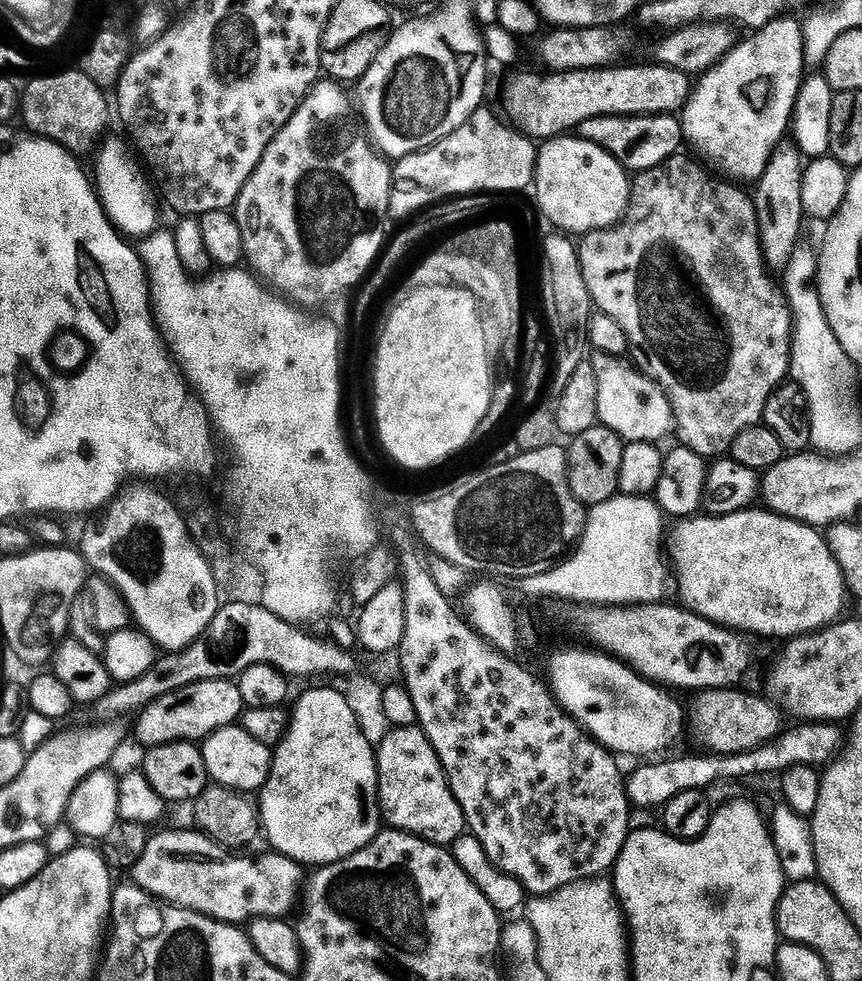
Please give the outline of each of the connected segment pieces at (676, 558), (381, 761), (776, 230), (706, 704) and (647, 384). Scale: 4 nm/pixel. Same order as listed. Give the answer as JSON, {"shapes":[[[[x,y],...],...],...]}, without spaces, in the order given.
{"shapes":[[[[745,510],[735,512],[729,516],[710,516],[697,514],[691,518],[681,519],[671,525],[666,536],[666,556],[672,559],[672,568],[676,571],[676,588],[680,591],[679,603],[689,612],[698,614],[710,622],[720,624],[723,628],[731,628],[741,634],[753,632],[756,636],[784,636],[783,638],[795,638],[806,636],[810,632],[819,632],[821,628],[827,628],[841,619],[840,610],[844,606],[846,597],[846,585],[844,575],[838,566],[838,562],[828,549],[827,539],[810,524],[801,524],[799,520],[791,520],[788,516],[778,516],[771,510],[756,512],[757,510]]],[[[418,726],[410,728],[392,728],[389,736],[378,744],[376,757],[376,775],[380,778],[380,807],[393,829],[408,832],[411,836],[421,836],[432,844],[441,846],[455,845],[458,837],[465,835],[466,825],[462,806],[458,806],[448,775],[444,773],[442,762],[426,734]]],[[[793,139],[780,141],[770,163],[758,182],[758,192],[754,194],[756,211],[760,216],[761,244],[764,248],[765,263],[771,268],[785,269],[790,256],[801,239],[802,222],[806,215],[802,206],[802,184],[804,176],[804,156]]],[[[731,688],[707,689],[692,704],[692,732],[717,756],[740,755],[775,740],[782,732],[781,713],[771,701],[752,698],[746,692]]],[[[596,350],[590,356],[594,375],[598,377],[597,421],[603,427],[614,430],[625,442],[660,442],[674,428],[672,407],[661,388],[649,380],[639,368],[627,359],[611,356]]]]}

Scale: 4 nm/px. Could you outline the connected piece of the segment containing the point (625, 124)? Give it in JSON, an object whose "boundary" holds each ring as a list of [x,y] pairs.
{"boundary":[[[675,115],[663,116],[599,116],[582,122],[578,136],[596,143],[618,160],[629,173],[639,174],[659,164],[665,164],[670,157],[681,151],[684,130]]]}

